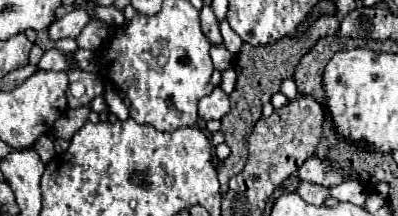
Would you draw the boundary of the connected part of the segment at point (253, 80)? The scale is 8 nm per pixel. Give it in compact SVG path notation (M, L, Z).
M322 16L318 18L298 40L292 40L292 38L282 38L274 44L266 44L266 46L250 46L250 44L242 44L240 52L236 54L234 58L234 70L238 74L238 80L236 80L236 86L234 86L234 92L230 94L230 114L226 114L220 122L220 132L224 134L226 138L226 144L230 146L230 156L226 160L222 160L218 164L218 178L220 178L220 194L224 196L226 190L228 190L228 180L236 174L242 172L244 164L246 164L246 158L248 158L248 136L252 134L252 128L254 124L260 120L260 114L262 114L262 106L272 98L272 94L276 94L280 90L280 84L282 80L286 78L292 78L294 76L294 70L298 66L298 62L302 60L302 56L312 50L312 46L322 38L322 36L328 36L328 34L336 34L336 16Z

